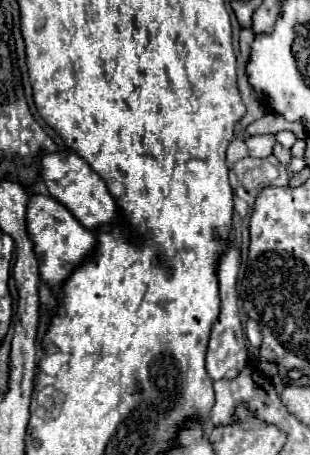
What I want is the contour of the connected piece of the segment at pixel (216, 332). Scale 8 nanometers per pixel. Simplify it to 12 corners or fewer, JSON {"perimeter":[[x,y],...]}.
{"perimeter":[[224,250],[218,264],[220,316],[212,326],[206,370],[234,378],[248,348],[238,314],[240,254]]}

